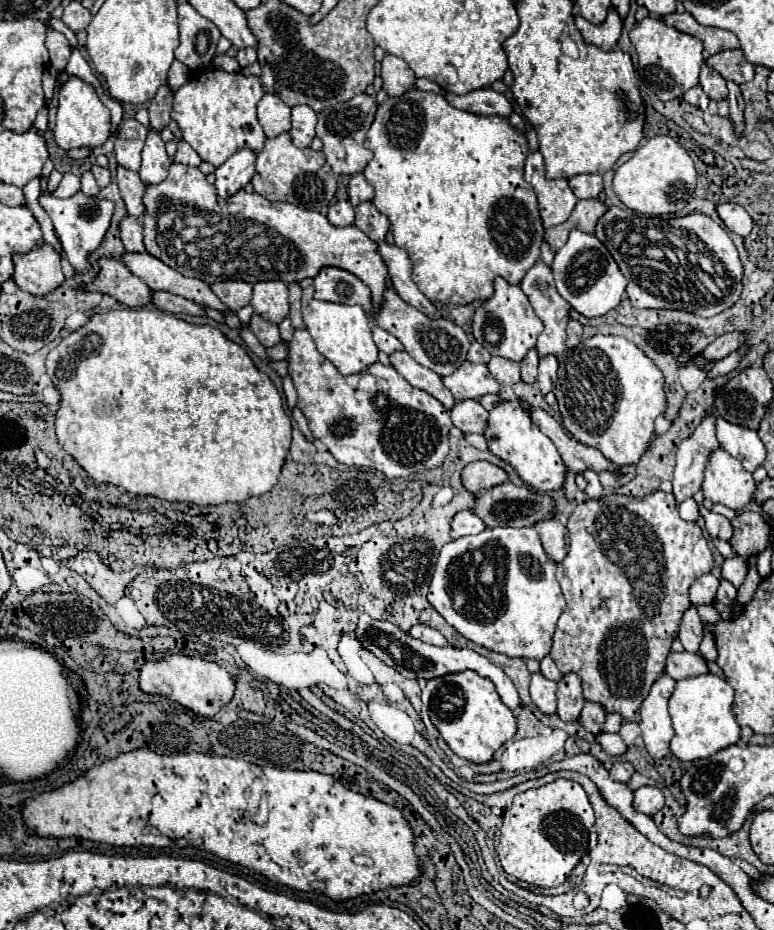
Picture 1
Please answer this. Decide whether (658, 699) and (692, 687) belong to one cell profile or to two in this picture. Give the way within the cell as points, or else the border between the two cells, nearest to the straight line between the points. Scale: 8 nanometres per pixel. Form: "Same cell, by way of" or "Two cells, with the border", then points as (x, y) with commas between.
Two cells, with the border (671, 753), (670, 743), (675, 737), (675, 731), (671, 715), (669, 714), (669, 700), (676, 688), (677, 682)

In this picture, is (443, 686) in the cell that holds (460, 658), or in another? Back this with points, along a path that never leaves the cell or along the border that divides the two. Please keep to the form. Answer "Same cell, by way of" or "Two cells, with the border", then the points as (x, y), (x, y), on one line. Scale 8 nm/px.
Two cells, with the border (422, 683), (430, 679), (449, 675), (450, 673), (463, 673), (470, 670), (486, 679), (490, 679), (494, 683), (500, 699)

